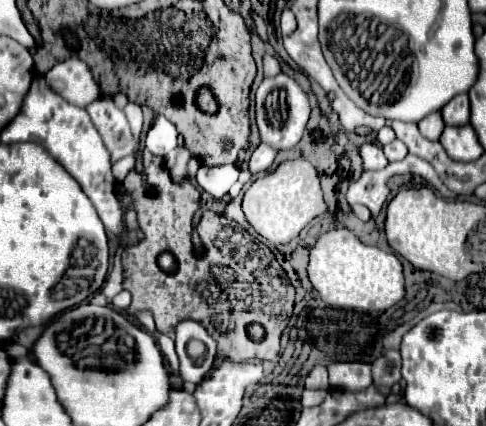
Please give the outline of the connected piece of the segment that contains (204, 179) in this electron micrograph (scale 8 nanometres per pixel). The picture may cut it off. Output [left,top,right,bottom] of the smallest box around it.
[195,164,241,199]

